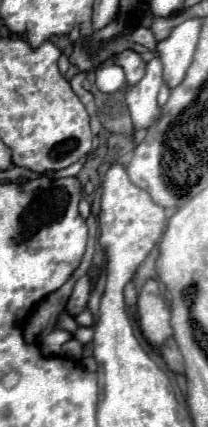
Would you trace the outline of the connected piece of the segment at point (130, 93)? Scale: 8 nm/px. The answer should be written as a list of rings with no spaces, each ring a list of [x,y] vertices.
[[[154,56],[150,62],[146,62],[144,78],[136,86],[122,86],[128,110],[132,114],[134,128],[148,128],[154,124],[158,116],[158,104],[156,96],[162,84],[162,62],[158,56]]]

